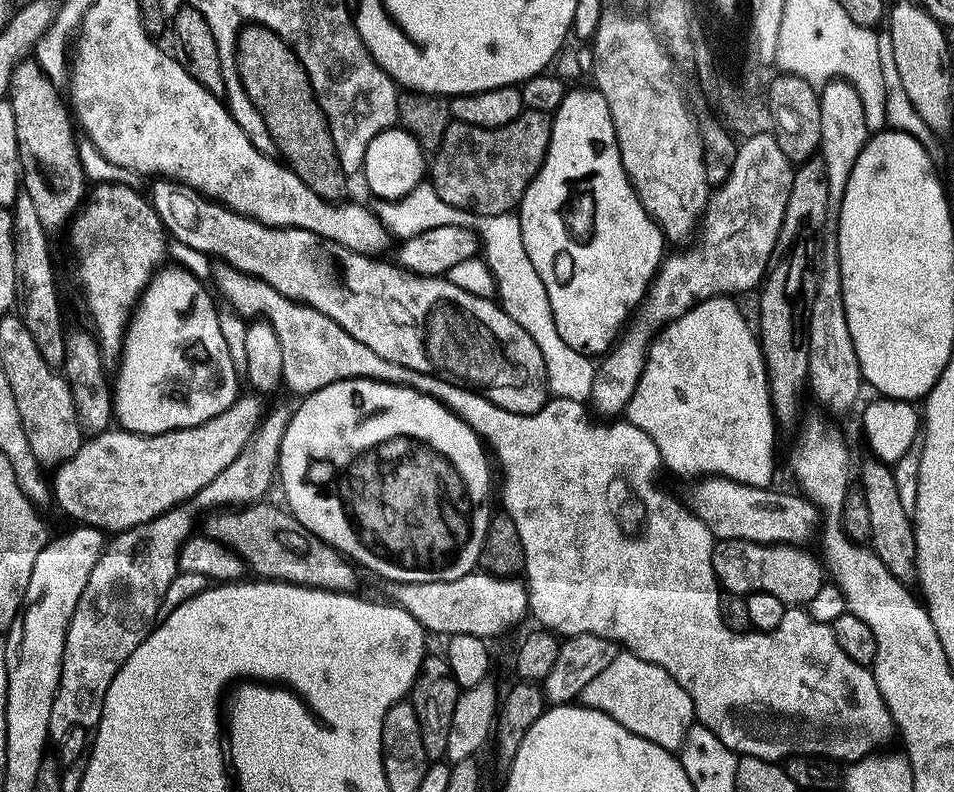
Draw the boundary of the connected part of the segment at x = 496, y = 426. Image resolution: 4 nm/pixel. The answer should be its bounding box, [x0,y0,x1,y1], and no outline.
[214,263,894,766]

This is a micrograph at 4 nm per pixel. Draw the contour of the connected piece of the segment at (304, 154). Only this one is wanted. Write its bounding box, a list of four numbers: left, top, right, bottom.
[237,26,348,203]

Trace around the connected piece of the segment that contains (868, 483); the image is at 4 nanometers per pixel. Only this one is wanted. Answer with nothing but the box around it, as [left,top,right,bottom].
[862,459,918,582]

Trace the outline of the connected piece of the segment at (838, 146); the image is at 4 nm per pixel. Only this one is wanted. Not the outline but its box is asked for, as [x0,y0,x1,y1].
[820,80,870,210]

